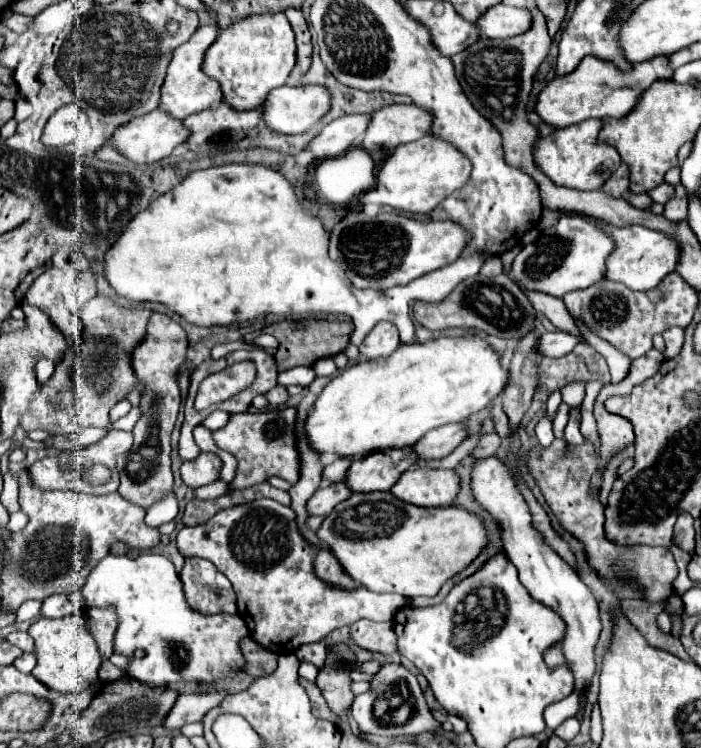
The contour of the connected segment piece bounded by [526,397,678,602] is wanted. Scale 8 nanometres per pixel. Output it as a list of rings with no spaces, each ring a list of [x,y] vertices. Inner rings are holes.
[[[598,397],[593,410],[598,422],[600,446],[592,444],[588,438],[576,446],[568,442],[558,442],[558,440],[554,440],[548,448],[536,446],[528,452],[528,458],[526,458],[528,474],[534,478],[534,482],[542,490],[546,504],[550,506],[554,516],[560,520],[560,524],[576,540],[584,544],[586,560],[598,576],[602,576],[616,590],[622,590],[624,586],[636,586],[644,594],[644,600],[660,602],[672,594],[672,580],[678,574],[676,562],[670,556],[670,552],[662,548],[650,548],[650,546],[620,550],[618,546],[608,542],[604,536],[604,504],[600,502],[600,492],[592,490],[592,476],[596,472],[604,472],[612,456],[616,456],[628,446],[634,446],[634,430],[628,418],[610,414],[604,408],[603,401],[602,397]],[[574,450],[578,452],[580,458],[574,458]]]

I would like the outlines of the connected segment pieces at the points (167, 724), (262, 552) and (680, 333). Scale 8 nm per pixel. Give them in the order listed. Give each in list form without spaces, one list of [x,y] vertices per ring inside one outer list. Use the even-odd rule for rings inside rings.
[[[182,694],[176,704],[164,718],[162,726],[168,730],[178,730],[184,724],[198,722],[208,710],[218,706],[224,700],[224,694]]]
[[[270,498],[222,510],[206,524],[186,526],[178,532],[176,542],[186,558],[202,556],[216,564],[234,586],[238,614],[248,624],[250,636],[276,654],[292,654],[302,644],[318,642],[332,630],[350,626],[360,618],[392,620],[394,612],[406,604],[406,598],[400,594],[376,594],[362,586],[346,592],[322,584],[314,576],[314,548],[298,534],[292,508]]]
[[[680,326],[670,328],[662,336],[666,340],[666,358],[674,358],[684,344],[684,328],[680,328]]]

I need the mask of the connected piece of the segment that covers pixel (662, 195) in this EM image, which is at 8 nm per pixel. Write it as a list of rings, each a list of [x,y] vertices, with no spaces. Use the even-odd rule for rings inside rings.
[[[664,182],[664,184],[660,184],[658,188],[650,190],[648,194],[652,196],[652,200],[654,200],[654,202],[666,204],[666,202],[668,202],[668,200],[674,196],[674,186],[672,186],[672,184],[666,184],[666,182]]]

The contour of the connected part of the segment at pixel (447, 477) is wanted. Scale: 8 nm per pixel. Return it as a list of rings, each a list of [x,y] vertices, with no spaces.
[[[414,468],[406,470],[390,492],[398,500],[420,508],[450,506],[458,494],[458,484],[460,478],[452,470]]]

